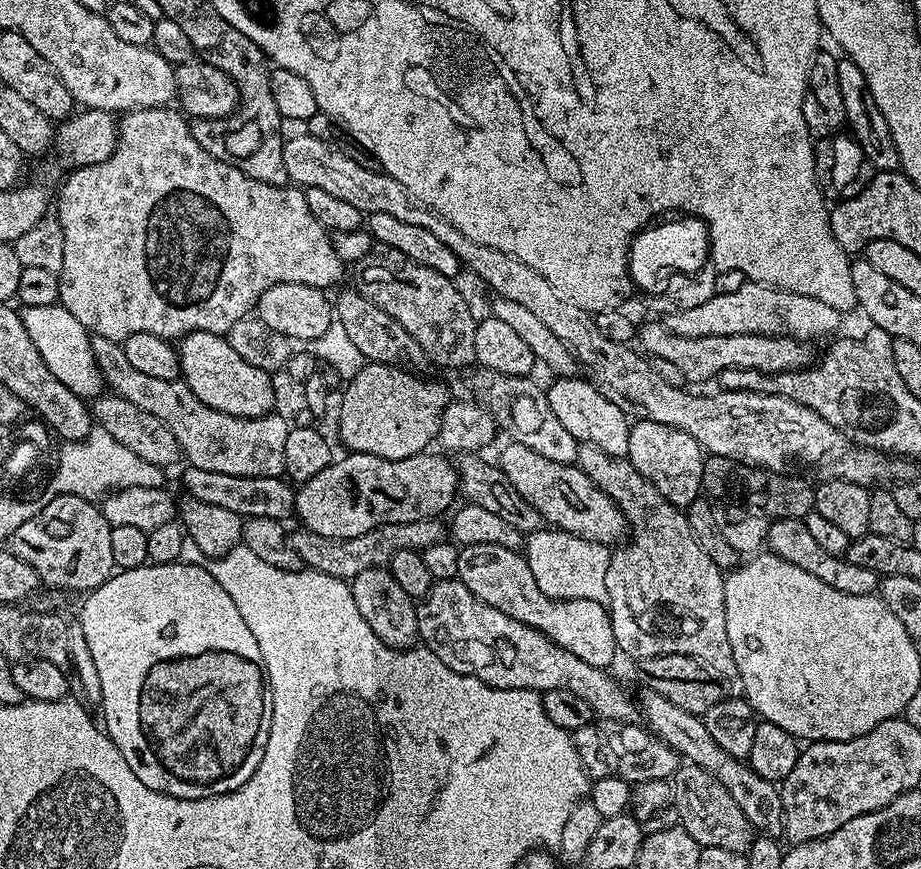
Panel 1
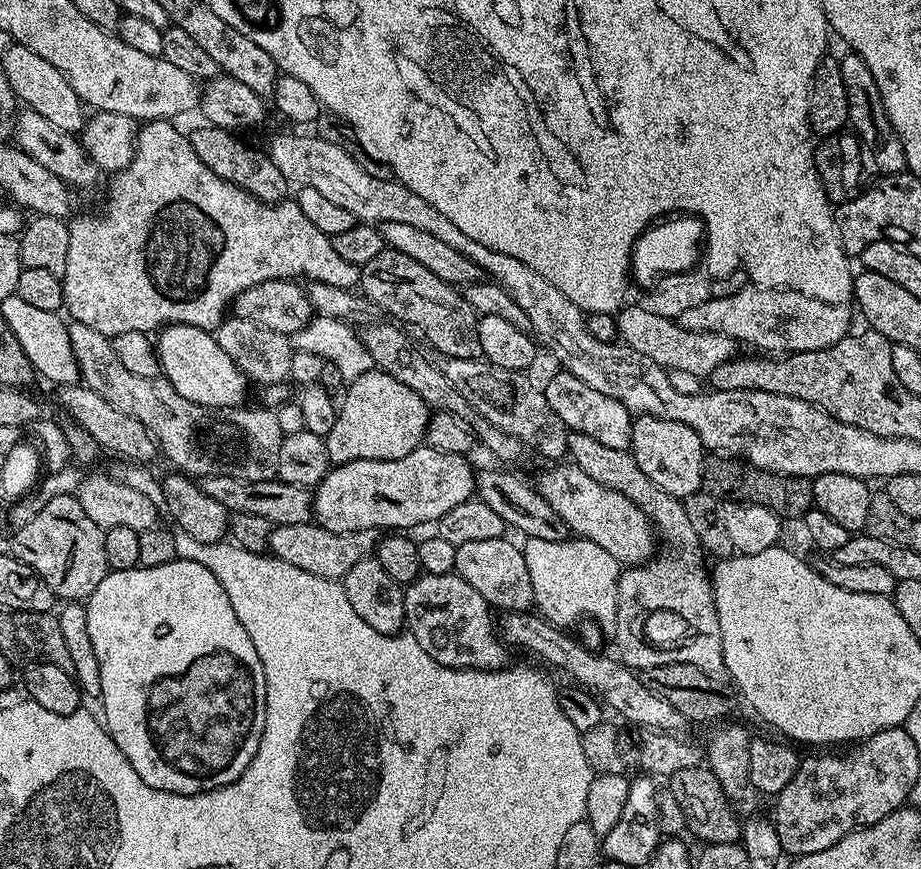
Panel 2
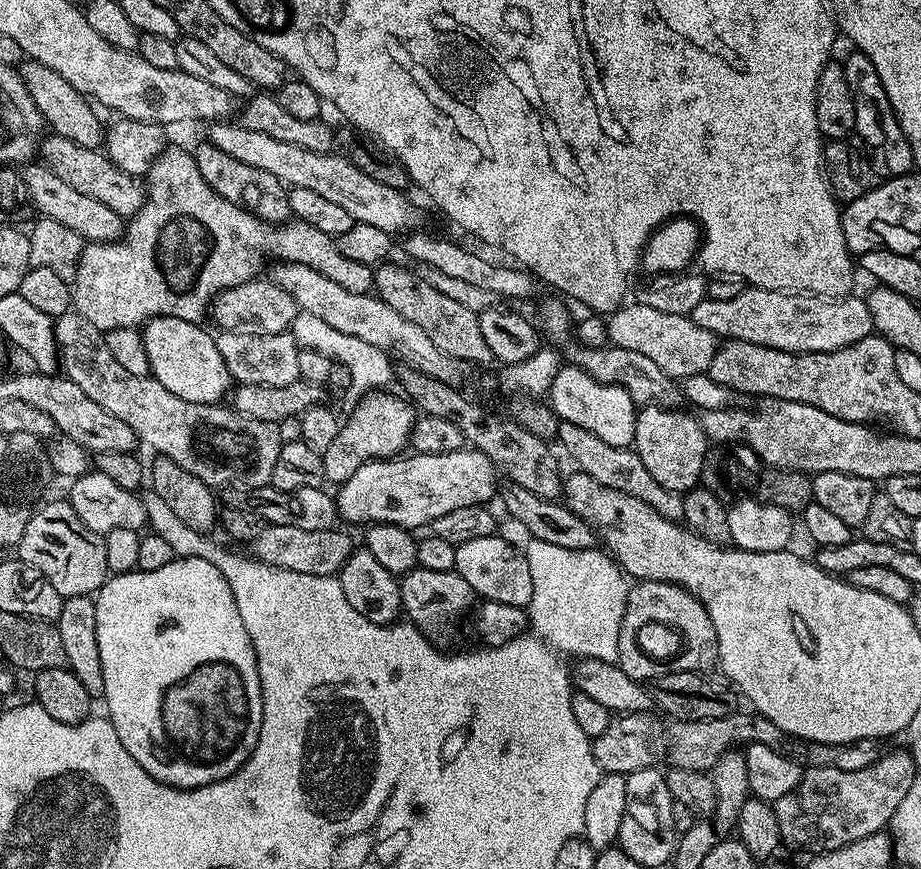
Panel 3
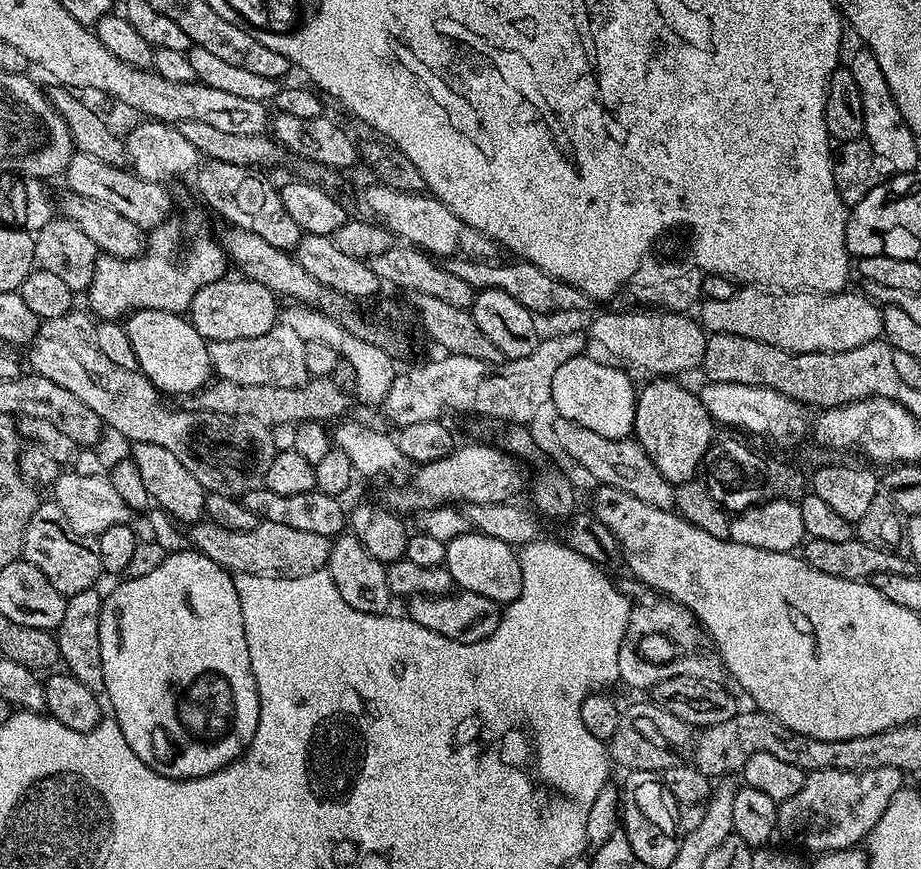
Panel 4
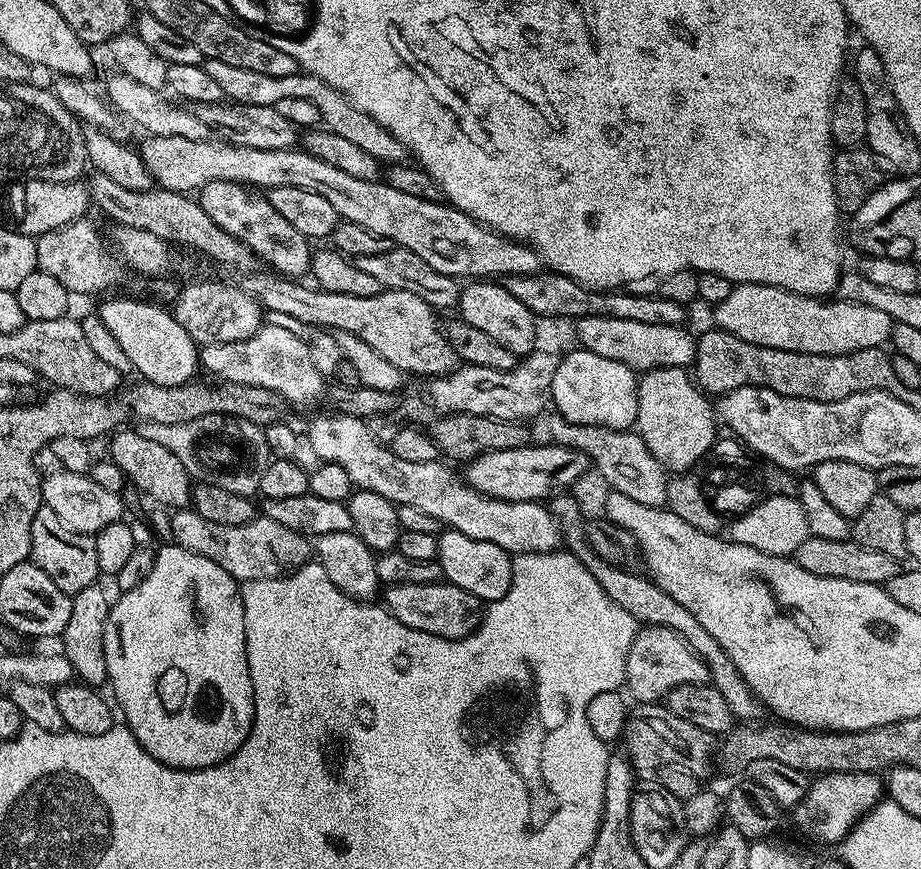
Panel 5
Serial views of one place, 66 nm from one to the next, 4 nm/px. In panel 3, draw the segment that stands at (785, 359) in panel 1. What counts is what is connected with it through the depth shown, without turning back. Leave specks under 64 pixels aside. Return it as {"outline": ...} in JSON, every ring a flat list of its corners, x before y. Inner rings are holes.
{"outline":[[625,303,611,313,607,321,608,339,617,348,634,350,645,358,650,358,658,370,662,370,673,380,682,382,690,374,707,372,710,358,714,358,718,338,710,330,702,330,692,321,691,316,662,314,645,304]]}

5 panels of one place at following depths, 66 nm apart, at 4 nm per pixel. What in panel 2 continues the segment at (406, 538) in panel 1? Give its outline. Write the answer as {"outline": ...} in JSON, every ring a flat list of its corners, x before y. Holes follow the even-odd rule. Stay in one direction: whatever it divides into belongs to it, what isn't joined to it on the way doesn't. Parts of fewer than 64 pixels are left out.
{"outline":[[315,522,298,526,275,525,268,539,271,555,282,562,290,562,290,566,298,566,298,570,306,570,306,574,337,582,343,581,344,575,358,562,369,559,375,553,377,543,377,529,334,534]]}

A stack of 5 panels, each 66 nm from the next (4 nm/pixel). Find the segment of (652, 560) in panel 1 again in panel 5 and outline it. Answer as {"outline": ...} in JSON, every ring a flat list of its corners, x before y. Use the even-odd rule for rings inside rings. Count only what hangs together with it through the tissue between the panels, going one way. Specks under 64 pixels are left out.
{"outline":[[552,414,548,420,548,432,553,441,564,448,572,448,576,452,586,454,591,467,609,485,611,491,626,494,626,498,634,498,634,502,653,504,655,508,666,505,666,486,670,479,669,473,650,454,646,442,642,442,640,433,635,430,619,428,603,428,589,424,575,424,564,416],[644,626,637,631,634,642,626,654,624,671,626,688,632,691,631,699,640,704,663,701,670,690,687,684,709,683,708,668,698,653,672,628]]}

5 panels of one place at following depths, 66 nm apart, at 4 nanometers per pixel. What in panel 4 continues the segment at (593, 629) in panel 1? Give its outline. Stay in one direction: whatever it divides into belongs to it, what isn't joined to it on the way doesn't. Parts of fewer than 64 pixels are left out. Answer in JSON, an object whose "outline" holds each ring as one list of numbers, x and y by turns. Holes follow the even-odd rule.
{"outline":[[469,530,447,545,443,567,452,575,452,583,457,589,482,594,495,604,507,606,520,596,522,590,522,566,517,549,498,538,484,536]]}

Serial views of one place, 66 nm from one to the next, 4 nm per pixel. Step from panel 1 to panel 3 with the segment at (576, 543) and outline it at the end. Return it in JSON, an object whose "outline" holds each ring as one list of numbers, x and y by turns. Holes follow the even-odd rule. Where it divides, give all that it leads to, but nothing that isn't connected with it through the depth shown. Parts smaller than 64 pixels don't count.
{"outline":[[529,539,523,554,530,566,532,597,526,606,530,632,536,636,548,636,548,644,560,652,569,652,572,658,589,656,595,660,615,661,618,654,618,634,628,601,629,581,619,564,599,547,586,550,566,550,566,546,554,546,550,542]]}

